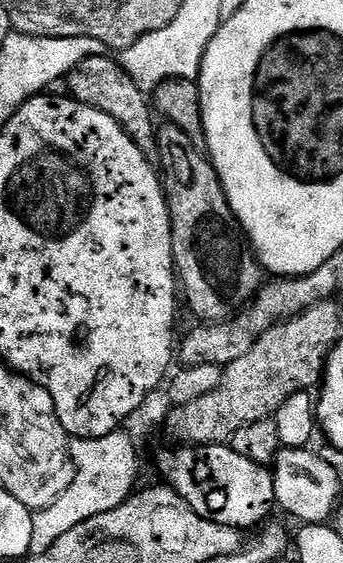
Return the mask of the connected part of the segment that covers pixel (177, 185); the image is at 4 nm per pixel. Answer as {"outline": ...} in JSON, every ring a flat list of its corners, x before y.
{"outline":[[168,123,159,130,158,145,172,162,166,173,166,192,168,210,172,215,172,246,176,260,176,272,182,293,188,296,188,305,200,316,204,323,215,323,229,320,241,312,255,298,262,288,266,277,257,254,254,252,245,233,243,225,232,210,224,184,216,173,212,158,203,148,196,146,197,138,177,125]]}

